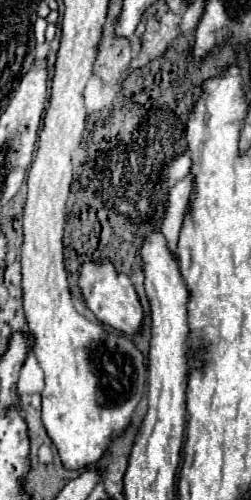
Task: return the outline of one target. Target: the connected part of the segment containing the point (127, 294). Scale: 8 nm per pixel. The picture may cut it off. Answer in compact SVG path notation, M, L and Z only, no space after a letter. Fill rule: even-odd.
M84 261L80 265L80 277L78 277L78 287L82 293L82 299L86 307L94 313L96 321L114 327L116 331L122 333L138 333L142 327L142 317L144 311L140 307L138 295L134 291L134 285L126 273L116 271L112 261Z

